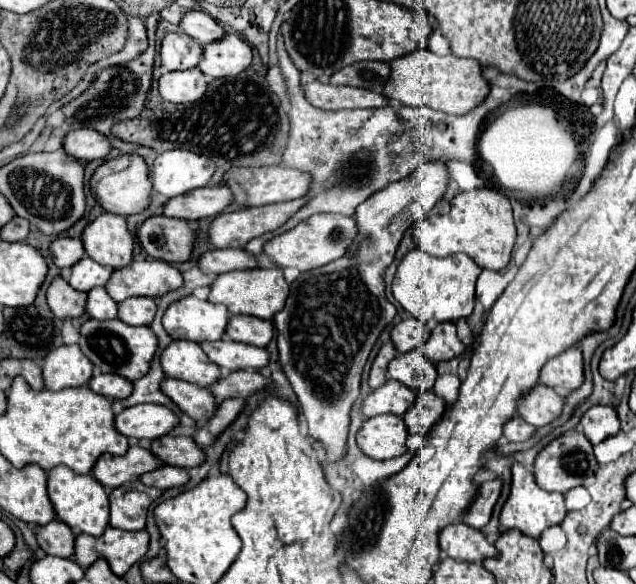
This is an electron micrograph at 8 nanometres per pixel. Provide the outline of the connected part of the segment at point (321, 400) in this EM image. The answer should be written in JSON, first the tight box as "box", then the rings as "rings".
{"box":[273,160,449,462],"rings":[[[427,160],[423,162],[415,174],[389,184],[387,188],[375,192],[369,196],[355,212],[355,220],[359,226],[357,244],[339,260],[303,272],[293,284],[291,294],[285,302],[285,308],[277,312],[273,318],[277,328],[277,348],[279,348],[279,360],[283,366],[285,376],[289,378],[297,400],[301,404],[301,412],[309,424],[309,436],[323,442],[327,450],[327,460],[335,462],[345,456],[345,444],[347,444],[347,430],[349,430],[349,410],[353,406],[353,400],[359,396],[359,384],[361,384],[361,372],[369,358],[371,348],[375,346],[379,334],[391,320],[395,318],[395,306],[385,296],[385,282],[383,272],[393,262],[395,250],[405,234],[405,230],[415,224],[415,212],[411,210],[411,204],[417,202],[417,222],[429,214],[429,210],[445,196],[449,184],[449,170],[445,160]]]}

